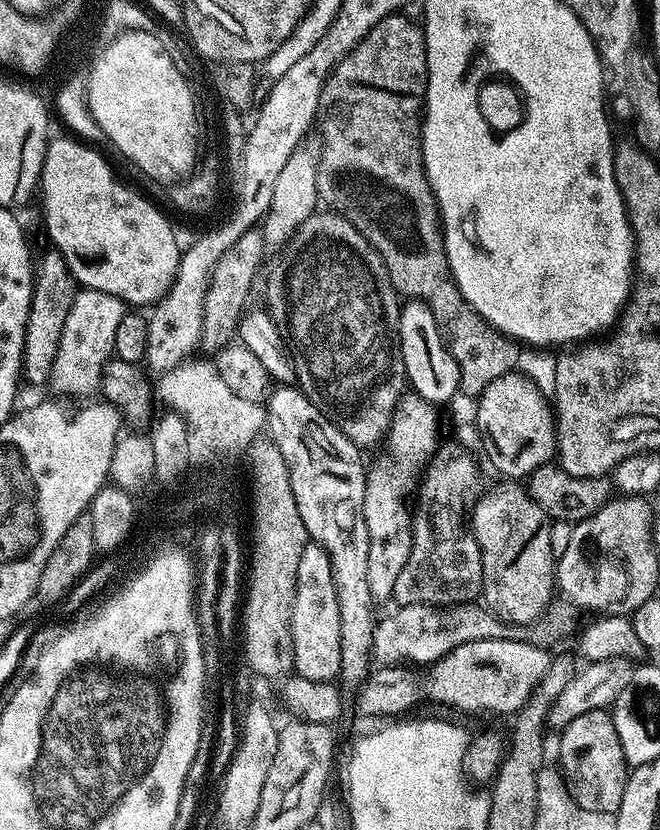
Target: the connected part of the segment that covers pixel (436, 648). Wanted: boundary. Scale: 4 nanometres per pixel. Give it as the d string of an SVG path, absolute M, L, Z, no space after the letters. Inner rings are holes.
M473 603L453 605L449 611L442 611L435 605L405 604L396 612L377 621L372 634L370 649L373 661L379 667L394 668L405 664L431 665L466 642L482 641L486 638L503 635L503 627L493 615L487 614L483 607ZM446 612L450 612L450 615ZM486 614L488 617L486 617Z

